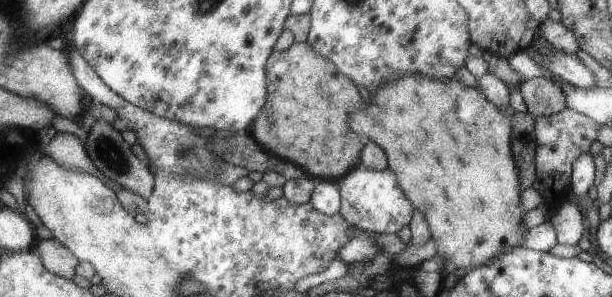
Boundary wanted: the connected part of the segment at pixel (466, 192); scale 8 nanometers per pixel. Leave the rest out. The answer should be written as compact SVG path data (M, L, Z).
M410 75L406 79L398 79L398 83L394 85L390 83L390 87L382 87L378 95L386 95L384 101L388 103L388 107L384 107L382 111L378 109L374 117L372 113L368 115L368 111L358 113L354 115L354 119L350 119L350 123L354 123L354 131L358 131L358 135L370 135L370 139L374 139L378 147L382 147L382 151L388 155L390 171L398 175L398 183L402 183L402 191L406 191L406 199L410 199L410 204L414 203L414 210L424 211L437 255L444 260L443 275L455 274L457 269L468 273L489 265L495 258L513 248L523 246L528 231L522 227L522 189L511 147L514 111L498 110L482 91L464 87L456 79L452 79L450 83L442 83L438 79L432 81L426 77Z

